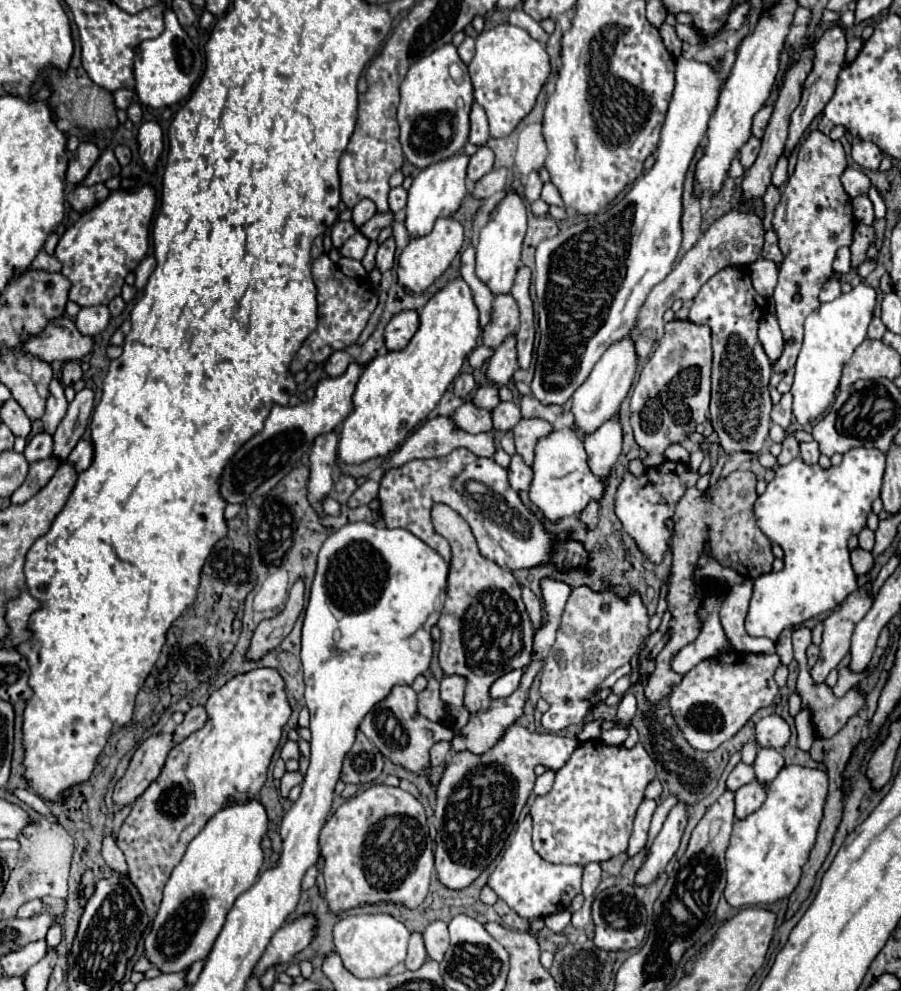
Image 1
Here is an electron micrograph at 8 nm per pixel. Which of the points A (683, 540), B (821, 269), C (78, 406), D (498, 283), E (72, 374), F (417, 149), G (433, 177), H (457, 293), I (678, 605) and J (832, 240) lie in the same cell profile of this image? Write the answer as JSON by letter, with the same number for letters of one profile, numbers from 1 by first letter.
{"A":1,"B":2,"C":3,"D":4,"E":5,"F":6,"G":7,"H":8,"I":1,"J":2}

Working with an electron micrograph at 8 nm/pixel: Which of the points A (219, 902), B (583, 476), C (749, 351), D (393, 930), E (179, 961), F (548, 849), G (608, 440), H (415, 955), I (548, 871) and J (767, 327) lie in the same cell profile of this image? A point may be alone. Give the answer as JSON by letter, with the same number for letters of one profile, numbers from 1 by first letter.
{"A":1,"B":2,"C":3,"D":4,"E":1,"F":5,"G":6,"H":7,"I":8,"J":9}

